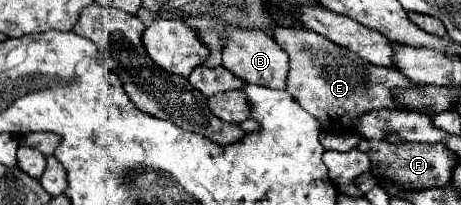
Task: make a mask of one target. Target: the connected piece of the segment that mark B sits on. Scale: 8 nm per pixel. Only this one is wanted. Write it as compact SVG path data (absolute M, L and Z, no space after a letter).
M240 27L226 29L228 43L222 49L224 67L232 71L236 77L244 79L252 85L262 85L270 89L286 89L286 75L288 75L288 55L280 45L262 31L248 31Z

